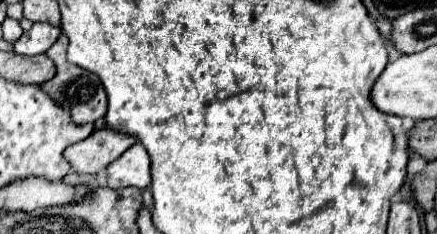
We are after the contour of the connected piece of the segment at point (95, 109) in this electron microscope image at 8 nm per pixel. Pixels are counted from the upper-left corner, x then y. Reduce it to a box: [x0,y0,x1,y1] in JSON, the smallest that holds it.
[41,35,107,125]

